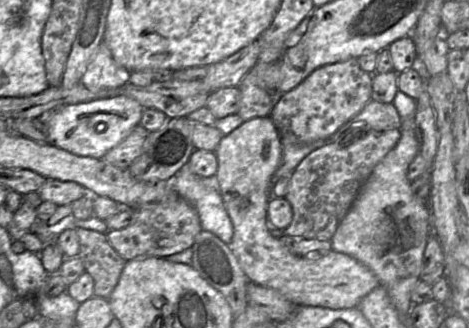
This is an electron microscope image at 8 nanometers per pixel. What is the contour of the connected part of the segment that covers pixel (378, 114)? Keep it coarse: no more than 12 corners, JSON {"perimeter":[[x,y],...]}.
{"perimeter":[[370,100],[337,131],[400,129],[393,103]]}

